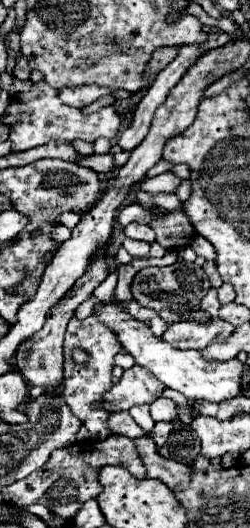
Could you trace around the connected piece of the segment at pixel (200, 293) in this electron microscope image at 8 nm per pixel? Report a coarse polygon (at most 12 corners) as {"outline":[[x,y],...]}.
{"outline":[[199,264],[145,268],[133,300],[165,322],[207,322],[211,288]]}

